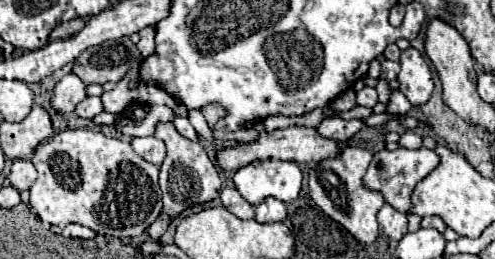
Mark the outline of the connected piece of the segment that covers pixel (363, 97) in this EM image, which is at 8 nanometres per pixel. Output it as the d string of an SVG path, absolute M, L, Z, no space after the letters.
M363 87L363 89L357 93L357 105L375 107L375 105L377 105L377 91L371 89L371 87Z

